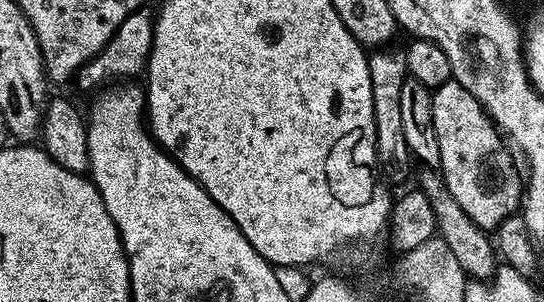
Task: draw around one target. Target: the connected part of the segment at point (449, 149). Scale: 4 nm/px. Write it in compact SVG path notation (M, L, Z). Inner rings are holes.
M454 81L434 88L433 129L437 129L437 145L441 145L441 161L439 162L438 170L442 174L445 185L449 189L449 193L453 193L453 198L457 200L457 205L461 205L461 209L465 209L465 213L469 213L469 217L473 217L473 221L478 227L483 228L483 230L488 233L494 232L510 215L516 214L521 207L521 183L520 180L519 183L515 180L515 163L511 160L512 152L509 150L508 144L504 142L499 132L495 130L494 123L492 123L491 118L487 116L487 112L483 110L481 104L478 103L463 86Z

